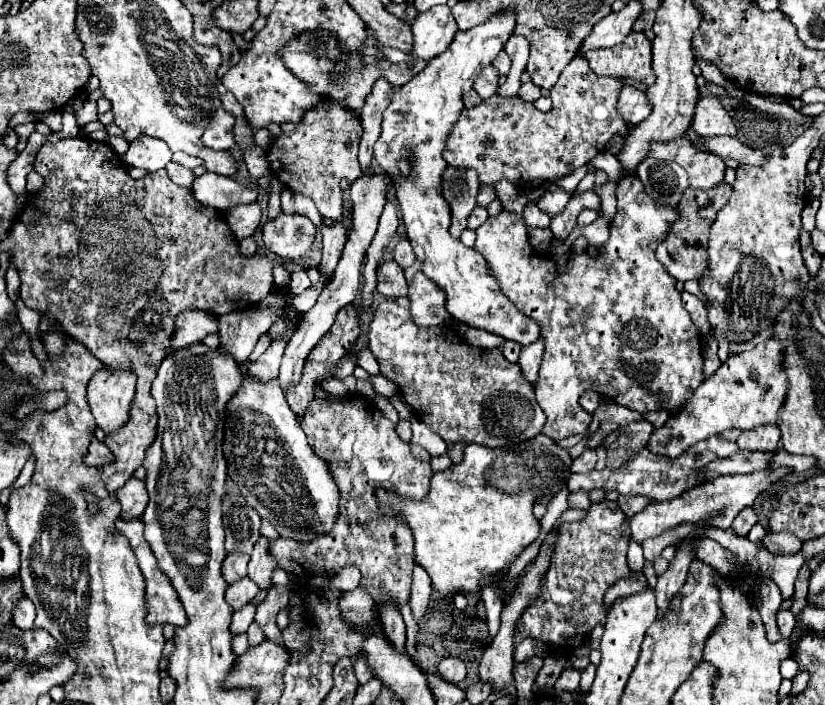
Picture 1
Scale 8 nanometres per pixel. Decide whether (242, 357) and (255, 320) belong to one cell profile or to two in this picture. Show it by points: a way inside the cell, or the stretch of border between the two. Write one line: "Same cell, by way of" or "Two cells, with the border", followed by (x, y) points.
Same cell, by way of (247, 339)

